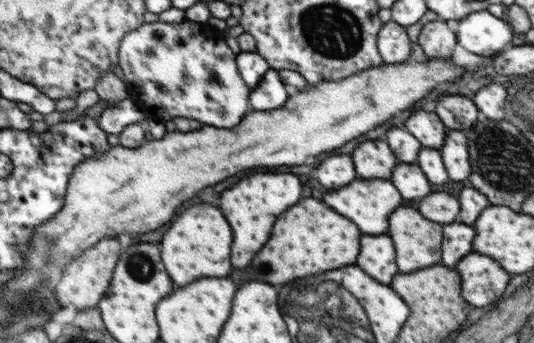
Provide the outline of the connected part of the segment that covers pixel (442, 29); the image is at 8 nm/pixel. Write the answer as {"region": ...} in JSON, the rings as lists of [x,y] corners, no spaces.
{"region":[[[443,20],[431,21],[421,30],[418,44],[427,58],[447,59],[453,55],[453,49],[458,42],[456,33]]]}

